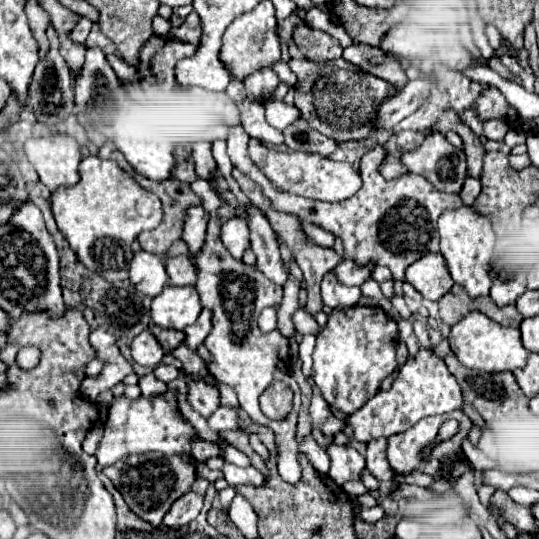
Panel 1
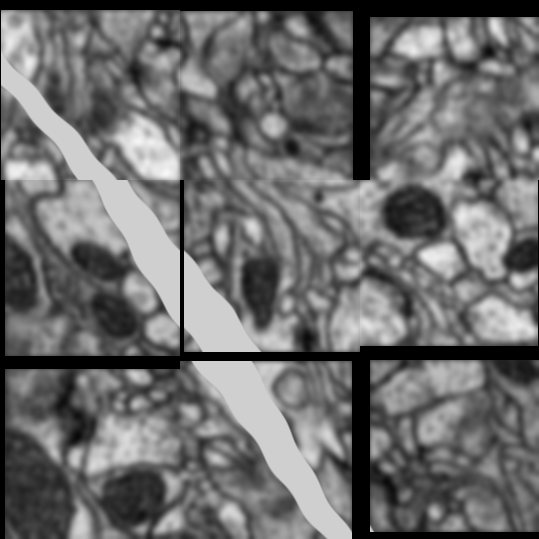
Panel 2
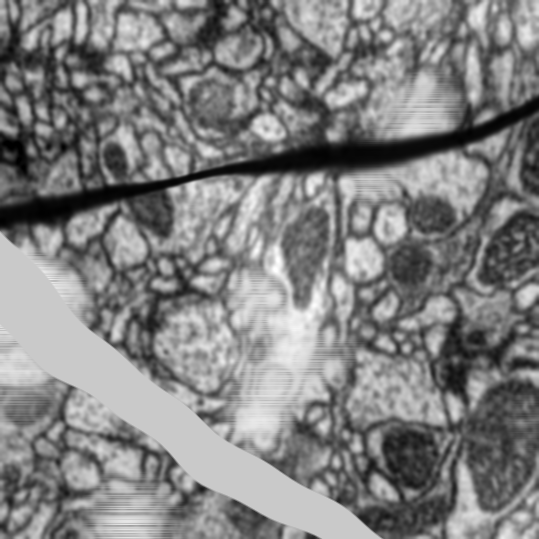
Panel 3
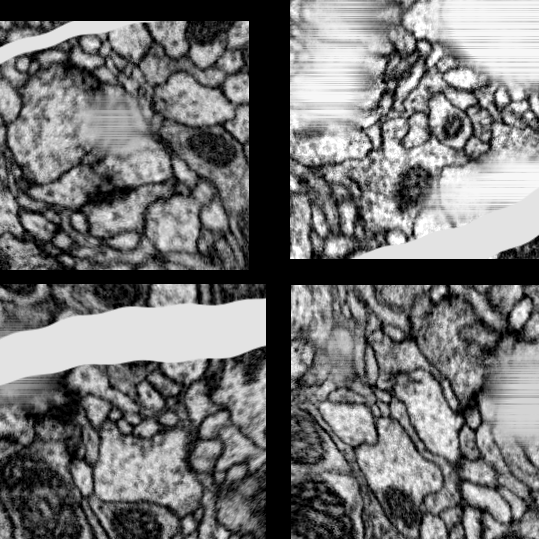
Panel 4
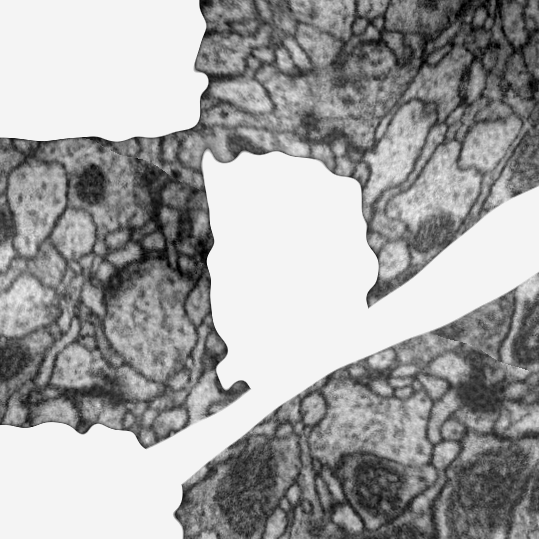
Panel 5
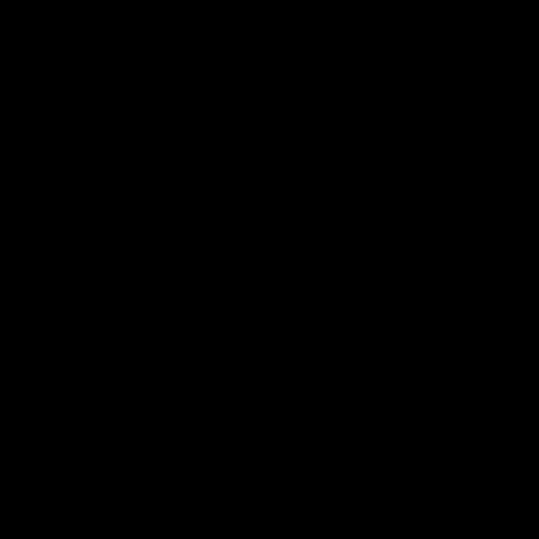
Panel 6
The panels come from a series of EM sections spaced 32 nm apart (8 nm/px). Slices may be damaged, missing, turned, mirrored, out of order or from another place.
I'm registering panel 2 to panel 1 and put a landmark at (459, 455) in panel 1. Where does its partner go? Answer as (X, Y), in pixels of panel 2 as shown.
(484, 431)

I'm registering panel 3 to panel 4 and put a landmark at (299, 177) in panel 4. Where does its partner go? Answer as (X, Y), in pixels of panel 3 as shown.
(266, 186)

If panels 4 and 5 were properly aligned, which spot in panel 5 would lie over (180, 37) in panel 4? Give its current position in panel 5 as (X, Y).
(20, 236)

